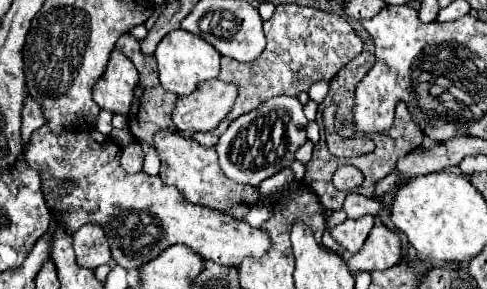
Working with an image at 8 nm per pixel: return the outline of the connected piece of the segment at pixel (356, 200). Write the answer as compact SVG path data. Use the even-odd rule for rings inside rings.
M350 192L342 204L342 210L346 212L348 218L360 218L364 214L372 214L372 216L378 216L380 212L380 204L374 200L374 198L366 198L366 196L360 196L360 194L354 194Z

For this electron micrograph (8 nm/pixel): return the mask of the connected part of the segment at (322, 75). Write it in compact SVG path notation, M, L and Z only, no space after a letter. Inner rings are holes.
M278 4L272 18L264 22L266 32L266 48L252 62L236 62L232 58L222 58L218 78L222 82L230 82L238 86L238 98L230 114L218 124L218 128L210 132L198 132L192 138L200 146L214 146L218 136L230 126L238 116L258 108L262 102L274 96L298 96L308 90L314 82L326 80L330 82L340 68L348 64L348 60L356 58L362 52L362 40L356 36L346 18L338 14L330 14L318 8L304 8L298 4Z

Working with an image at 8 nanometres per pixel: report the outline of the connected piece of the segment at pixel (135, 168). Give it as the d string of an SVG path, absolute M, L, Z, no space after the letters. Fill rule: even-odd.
M132 142L128 146L122 148L122 156L120 156L120 166L130 172L130 174L136 174L136 172L142 172L142 164L144 164L144 152L142 148L138 146L138 142Z

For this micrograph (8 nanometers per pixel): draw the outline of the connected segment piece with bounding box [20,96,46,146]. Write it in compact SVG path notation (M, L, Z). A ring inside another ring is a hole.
M26 96L24 108L22 108L22 128L20 128L20 132L22 132L22 144L26 146L28 140L30 140L30 134L36 128L44 126L44 124L46 124L46 118L42 114L42 106L36 104L36 100L32 96Z

